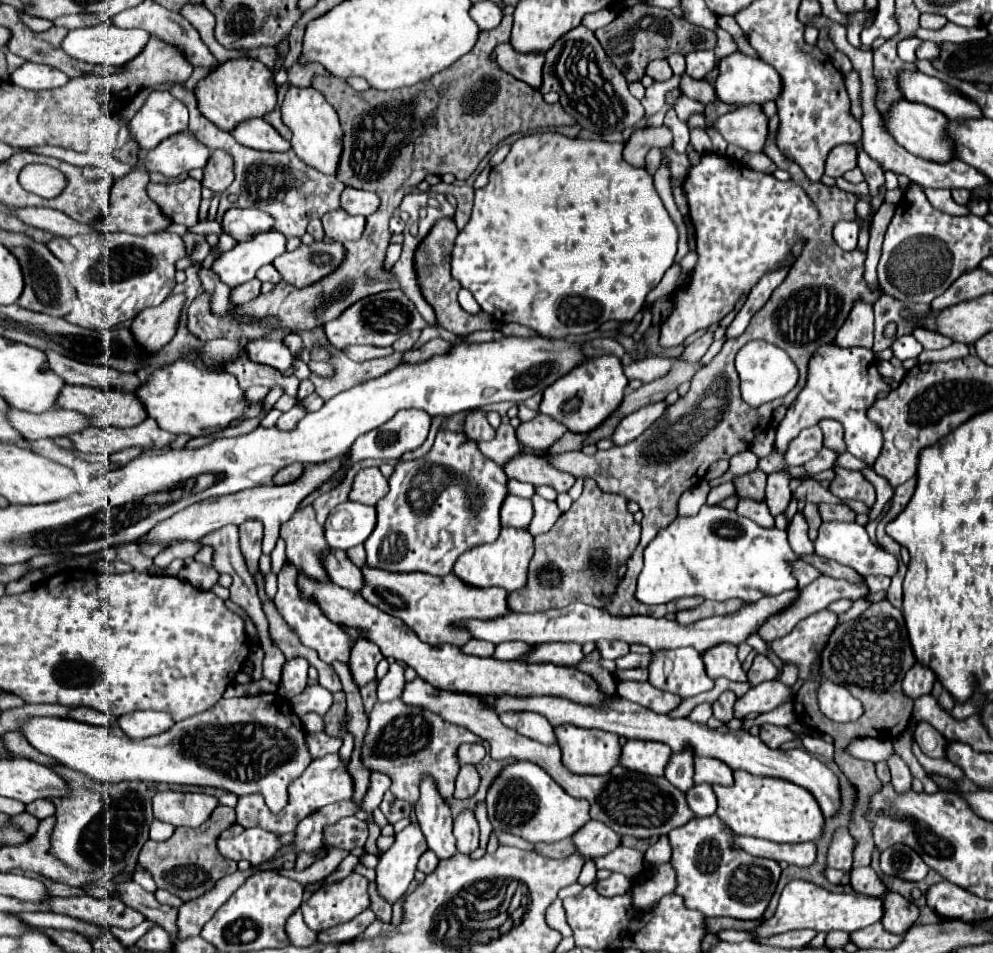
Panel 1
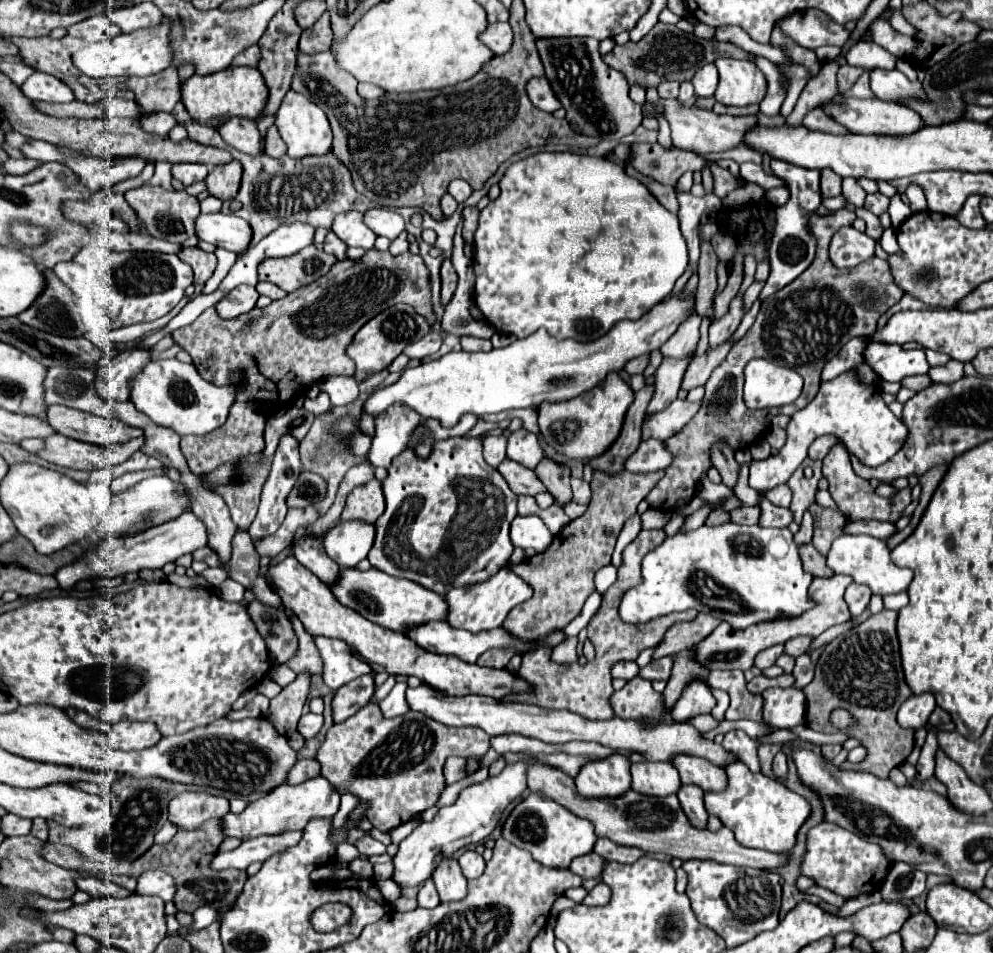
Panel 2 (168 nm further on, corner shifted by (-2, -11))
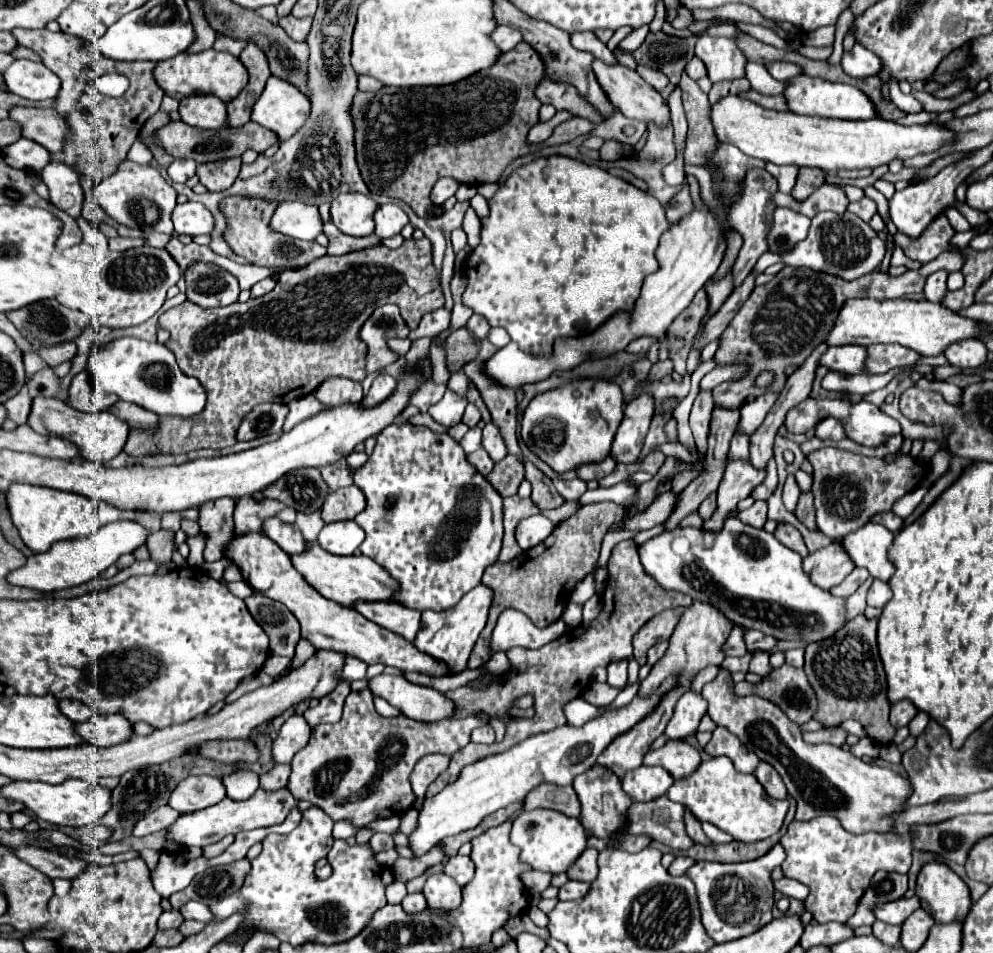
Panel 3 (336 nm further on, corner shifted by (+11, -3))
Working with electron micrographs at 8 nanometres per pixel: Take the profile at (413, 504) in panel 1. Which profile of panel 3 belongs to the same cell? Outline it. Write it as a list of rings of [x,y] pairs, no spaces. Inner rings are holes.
[[[398,420],[396,424],[390,424],[388,428],[384,428],[378,434],[378,444],[374,448],[374,454],[368,458],[368,462],[354,474],[354,484],[364,492],[366,496],[366,508],[354,518],[354,522],[366,532],[364,542],[360,544],[360,552],[364,556],[370,556],[372,560],[376,560],[382,568],[388,570],[388,574],[398,582],[398,590],[392,596],[392,602],[402,604],[406,608],[414,608],[414,610],[434,610],[434,612],[444,612],[452,606],[456,606],[460,602],[460,598],[470,592],[474,586],[480,584],[480,578],[484,574],[484,570],[494,564],[498,560],[500,548],[502,548],[502,536],[504,536],[504,528],[502,528],[502,498],[500,494],[486,482],[486,478],[482,474],[476,474],[476,468],[472,468],[466,460],[464,450],[460,448],[460,444],[456,440],[452,440],[448,434],[436,434],[426,426],[412,426],[406,424],[402,420]]]

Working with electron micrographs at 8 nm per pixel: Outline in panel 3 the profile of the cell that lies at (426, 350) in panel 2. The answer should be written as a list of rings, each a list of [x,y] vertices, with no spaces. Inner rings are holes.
[[[438,308],[434,312],[424,314],[422,320],[420,320],[420,326],[416,330],[412,330],[408,338],[410,340],[418,340],[422,336],[434,338],[436,334],[444,332],[448,326],[450,326],[450,310],[448,308]]]

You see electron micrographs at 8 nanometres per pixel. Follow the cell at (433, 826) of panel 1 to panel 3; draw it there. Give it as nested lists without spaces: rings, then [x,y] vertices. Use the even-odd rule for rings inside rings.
[[[446,874],[430,876],[424,886],[424,896],[428,900],[428,908],[442,910],[442,912],[456,910],[462,900],[460,886],[456,886],[456,882]]]

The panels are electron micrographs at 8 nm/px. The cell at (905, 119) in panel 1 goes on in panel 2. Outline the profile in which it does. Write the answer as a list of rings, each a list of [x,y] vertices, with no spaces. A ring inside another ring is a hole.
[[[847,98],[843,104],[829,104],[827,102],[825,110],[839,124],[847,126],[853,134],[889,134],[889,136],[893,136],[893,134],[915,134],[917,130],[925,128],[925,122],[921,122],[919,114],[915,110],[909,110],[909,106],[883,102],[879,98],[871,98],[871,100]]]

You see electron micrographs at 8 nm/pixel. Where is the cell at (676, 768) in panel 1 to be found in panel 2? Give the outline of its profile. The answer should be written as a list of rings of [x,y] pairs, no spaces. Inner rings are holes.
[[[683,784],[677,792],[677,798],[681,802],[681,808],[685,810],[689,822],[697,828],[705,828],[707,824],[707,810],[703,806],[703,790],[699,786]]]

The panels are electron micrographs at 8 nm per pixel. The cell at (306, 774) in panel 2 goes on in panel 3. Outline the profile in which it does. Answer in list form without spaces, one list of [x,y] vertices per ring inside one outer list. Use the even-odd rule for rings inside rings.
[[[276,764],[270,772],[260,776],[260,788],[262,790],[280,790],[280,788],[286,788],[288,776],[290,776],[290,766]]]

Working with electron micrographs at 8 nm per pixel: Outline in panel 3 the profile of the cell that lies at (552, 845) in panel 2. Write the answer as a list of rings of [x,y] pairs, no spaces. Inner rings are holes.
[[[556,810],[520,812],[510,832],[510,842],[522,850],[520,852],[522,862],[530,864],[534,870],[542,870],[550,874],[568,872],[568,866],[572,866],[576,858],[580,858],[580,854],[584,852],[586,840],[588,840],[588,834],[580,824],[580,820],[564,816]]]

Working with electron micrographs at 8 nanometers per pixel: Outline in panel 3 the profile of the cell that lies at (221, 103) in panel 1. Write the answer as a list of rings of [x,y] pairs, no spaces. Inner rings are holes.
[[[208,50],[208,52],[200,52],[200,54],[178,54],[170,60],[158,62],[156,70],[152,74],[156,78],[156,84],[168,96],[172,96],[176,100],[182,100],[182,98],[194,96],[194,94],[214,94],[220,100],[228,102],[236,94],[240,94],[240,90],[248,82],[248,72],[244,70],[242,62],[228,52],[216,52],[216,50]]]

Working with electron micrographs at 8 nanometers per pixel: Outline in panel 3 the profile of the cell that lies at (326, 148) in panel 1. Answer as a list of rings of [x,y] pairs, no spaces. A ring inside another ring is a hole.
[[[270,76],[264,92],[252,106],[252,118],[264,128],[278,134],[280,142],[288,140],[306,122],[310,110],[308,98],[290,82]]]

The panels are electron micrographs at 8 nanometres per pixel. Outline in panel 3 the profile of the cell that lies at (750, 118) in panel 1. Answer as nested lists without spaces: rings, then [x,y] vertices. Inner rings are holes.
[[[594,60],[592,62],[592,70],[596,74],[596,80],[600,82],[602,90],[608,94],[608,100],[614,104],[614,108],[618,108],[626,118],[634,118],[634,120],[644,120],[644,122],[656,122],[658,126],[666,124],[670,118],[670,110],[666,106],[666,102],[662,100],[660,92],[654,90],[650,84],[646,84],[636,70],[630,70],[622,64],[606,64],[602,60]]]

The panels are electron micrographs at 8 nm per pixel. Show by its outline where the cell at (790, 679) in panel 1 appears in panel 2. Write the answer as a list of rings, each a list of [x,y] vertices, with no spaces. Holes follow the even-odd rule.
[[[803,654],[803,656],[797,658],[797,664],[793,668],[793,676],[795,676],[795,684],[793,686],[799,688],[799,690],[813,680],[813,664],[811,664],[811,660],[809,660],[807,654]]]

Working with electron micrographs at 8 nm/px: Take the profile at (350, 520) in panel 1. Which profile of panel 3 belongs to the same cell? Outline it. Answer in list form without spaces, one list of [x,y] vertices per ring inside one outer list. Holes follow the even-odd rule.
[[[354,520],[326,524],[318,536],[318,542],[324,550],[338,556],[350,556],[358,550],[364,540],[364,530]]]

